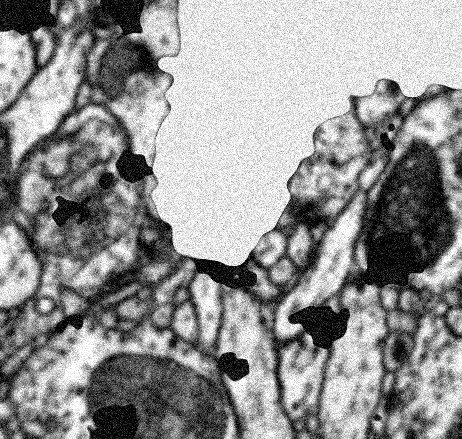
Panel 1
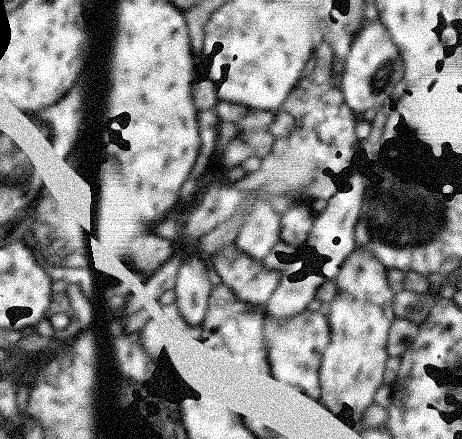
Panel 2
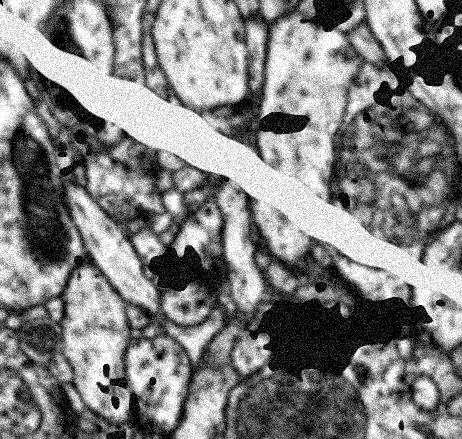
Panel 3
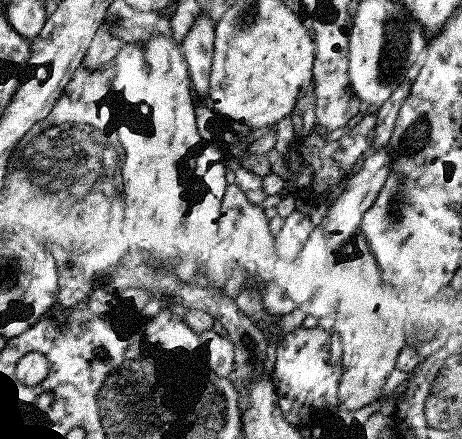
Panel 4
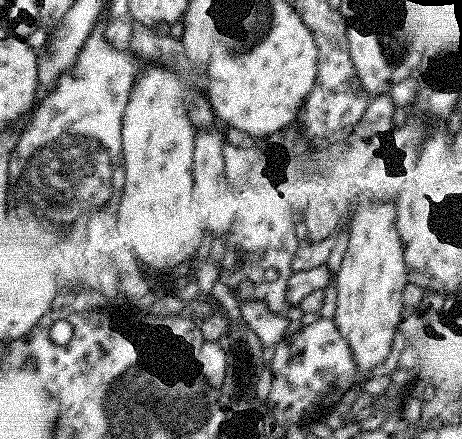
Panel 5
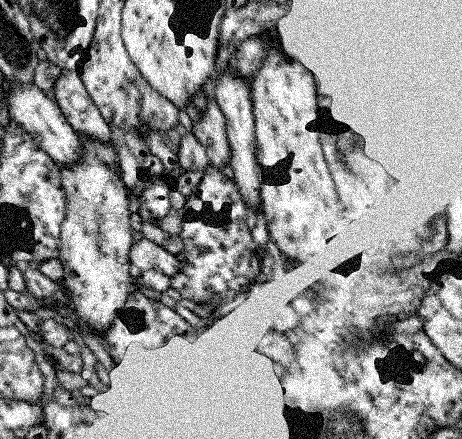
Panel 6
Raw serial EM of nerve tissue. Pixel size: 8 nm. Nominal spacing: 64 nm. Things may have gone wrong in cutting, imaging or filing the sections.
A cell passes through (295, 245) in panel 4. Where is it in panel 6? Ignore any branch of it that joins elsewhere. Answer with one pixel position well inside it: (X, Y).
(155, 204)

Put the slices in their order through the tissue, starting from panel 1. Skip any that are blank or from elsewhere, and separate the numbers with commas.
1, 2, 3, 4, 5, 6

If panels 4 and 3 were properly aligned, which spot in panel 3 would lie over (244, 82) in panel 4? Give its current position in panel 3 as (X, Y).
(216, 64)

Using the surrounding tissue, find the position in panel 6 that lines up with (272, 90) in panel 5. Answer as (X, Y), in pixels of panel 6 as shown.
(159, 42)

